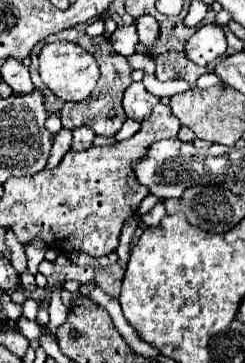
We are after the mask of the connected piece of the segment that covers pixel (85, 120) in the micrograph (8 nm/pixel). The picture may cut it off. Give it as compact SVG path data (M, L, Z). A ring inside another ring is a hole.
M74 28L62 30L62 32L58 32L56 36L58 36L58 38L64 38L64 40L78 42L82 48L94 48L94 50L96 50L94 56L96 56L96 60L98 60L100 70L104 72L104 76L102 76L102 80L98 80L94 92L88 96L88 100L82 100L82 102L60 102L60 100L44 86L44 82L40 80L38 62L36 62L36 58L34 58L32 64L30 64L30 74L32 74L34 86L40 88L40 90L44 92L44 96L46 96L46 108L50 108L50 114L52 114L52 112L60 112L60 114L62 114L62 126L64 126L64 128L72 128L72 130L74 130L74 128L78 128L78 126L88 126L88 128L94 130L94 134L114 136L114 134L120 130L120 126L124 124L124 120L126 120L126 114L124 114L124 108L122 108L122 92L132 84L132 78L130 78L132 66L128 64L128 58L122 56L122 54L112 52L112 50L110 50L110 48L112 48L112 42L110 42L108 38L104 38L104 36L90 38L88 34L78 32L78 30L74 30Z

